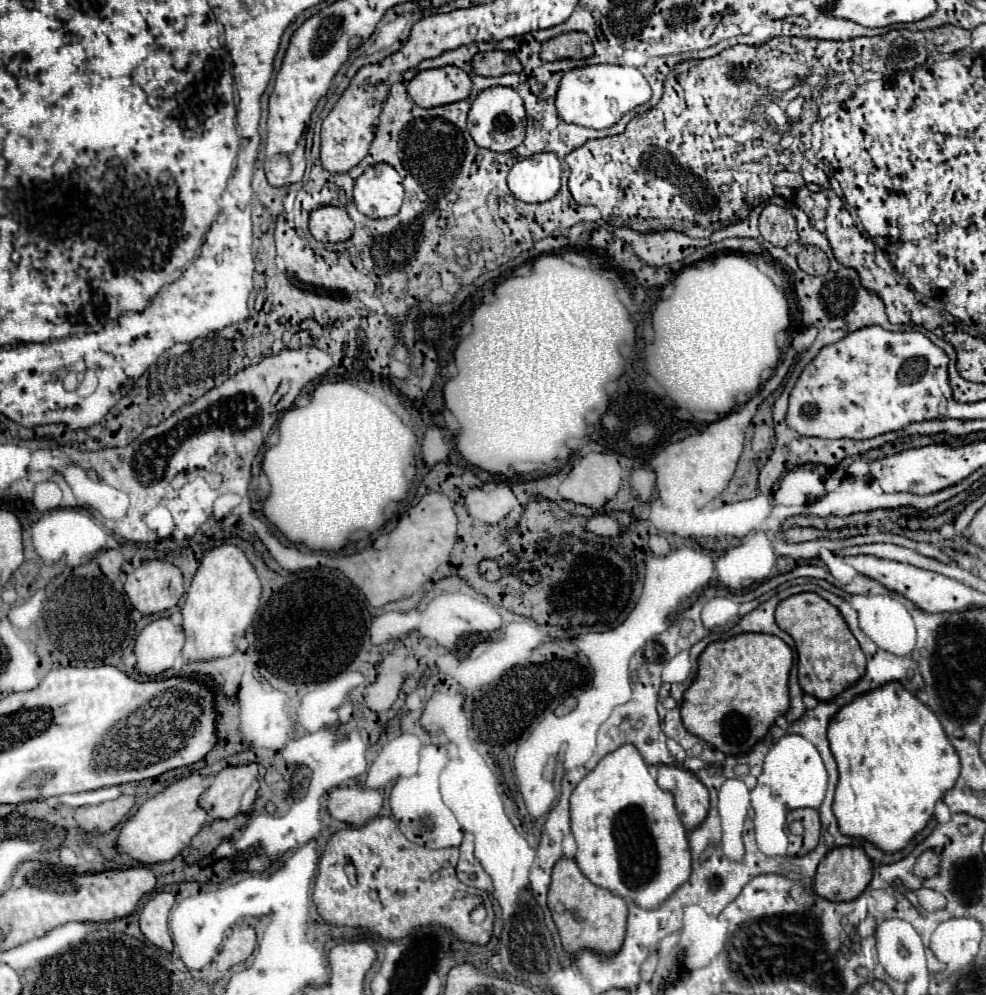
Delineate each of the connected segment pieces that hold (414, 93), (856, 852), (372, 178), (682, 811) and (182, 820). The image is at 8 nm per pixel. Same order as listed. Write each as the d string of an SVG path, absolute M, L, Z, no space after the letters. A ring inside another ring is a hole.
M453 65L419 71L407 85L411 99L419 107L437 107L467 99L471 93L469 75Z
M835 847L817 867L813 891L831 901L855 899L869 885L871 869L873 863L863 847Z
M371 165L355 181L353 201L367 217L377 219L395 215L403 201L403 181L391 165Z
M657 765L657 783L675 795L679 817L687 829L695 829L709 811L709 791L699 777L679 765Z
M195 773L185 779L179 779L177 783L169 785L165 791L147 799L139 807L139 811L129 821L125 821L121 835L117 839L117 849L145 865L171 861L173 857L177 857L209 819L207 811L199 807L199 795L203 795L207 783L211 783L209 777Z

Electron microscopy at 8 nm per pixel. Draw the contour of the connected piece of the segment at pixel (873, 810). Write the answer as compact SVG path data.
M899 681L885 683L843 705L831 719L827 737L839 769L839 783L833 799L839 831L843 835L867 839L885 853L903 849L929 823L935 803L955 785L961 771L959 755L947 739L939 717Z

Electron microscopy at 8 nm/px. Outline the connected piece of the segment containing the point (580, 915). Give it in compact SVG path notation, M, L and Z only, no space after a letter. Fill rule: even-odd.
M561 857L551 875L551 887L547 897L549 911L559 929L563 947L569 955L575 955L579 949L593 949L601 953L617 953L625 939L625 921L627 921L627 903L623 897L613 895L611 891L593 885L577 867L575 859Z

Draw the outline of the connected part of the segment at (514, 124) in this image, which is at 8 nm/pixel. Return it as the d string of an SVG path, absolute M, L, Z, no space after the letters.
M501 85L481 91L475 97L475 101L471 103L467 127L469 127L469 133L479 147L485 147L485 149L491 149L497 153L509 153L511 149L521 145L525 139L523 99L517 95L515 89L501 87Z

